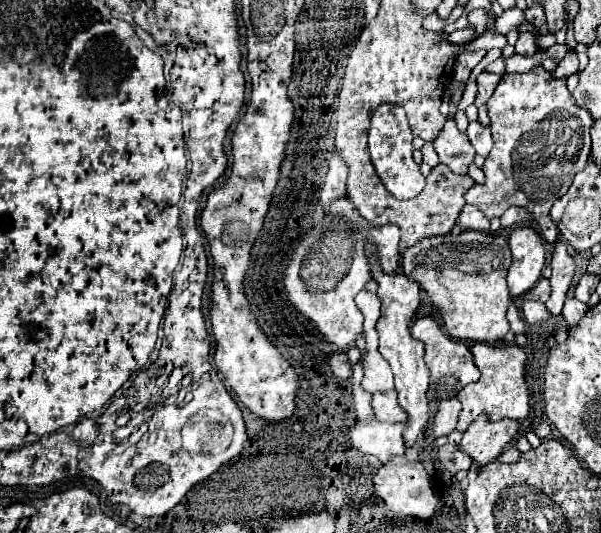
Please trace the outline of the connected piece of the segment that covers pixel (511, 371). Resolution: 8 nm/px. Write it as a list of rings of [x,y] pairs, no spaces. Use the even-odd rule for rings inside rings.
[[[475,343],[471,347],[471,353],[475,357],[475,365],[481,371],[479,381],[467,385],[457,393],[463,411],[459,415],[457,429],[465,431],[471,421],[487,413],[493,421],[509,417],[515,421],[523,421],[529,417],[529,387],[525,379],[525,367],[527,367],[527,353],[519,345],[489,345],[489,343]]]

